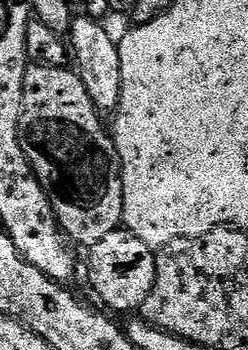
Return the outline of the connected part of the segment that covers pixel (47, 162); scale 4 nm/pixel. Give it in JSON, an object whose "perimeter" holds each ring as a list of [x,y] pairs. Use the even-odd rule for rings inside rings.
{"perimeter":[[[30,64],[25,71],[23,79],[23,103],[21,104],[21,122],[17,124],[19,131],[19,143],[23,147],[23,155],[27,155],[27,163],[33,168],[33,174],[39,179],[47,199],[57,216],[57,223],[61,227],[61,232],[65,234],[70,242],[78,241],[82,247],[88,247],[99,243],[106,235],[111,235],[111,231],[122,228],[123,225],[123,179],[121,178],[121,160],[117,154],[117,148],[113,142],[110,130],[103,122],[102,114],[98,113],[95,103],[91,103],[91,95],[87,95],[87,87],[79,79],[79,75],[72,68],[60,65],[35,65]]]}

